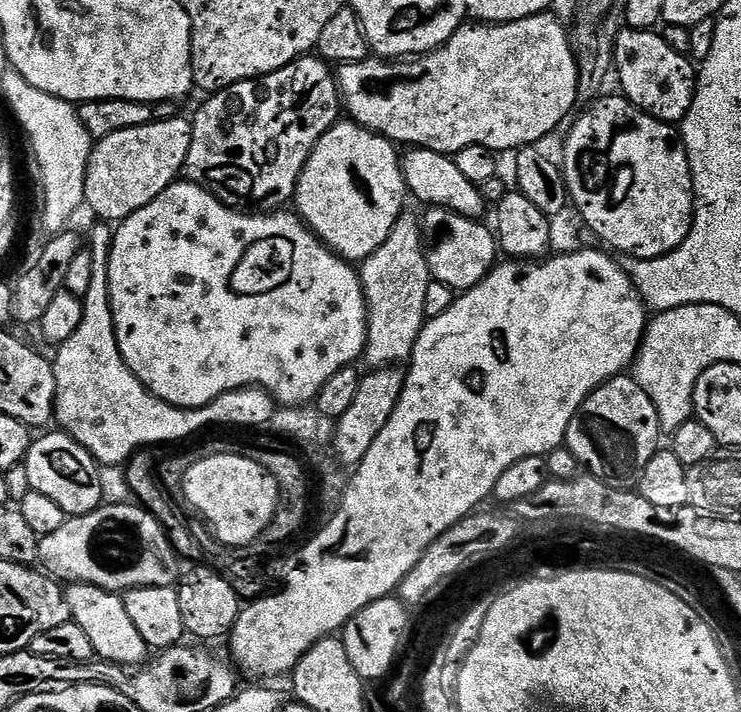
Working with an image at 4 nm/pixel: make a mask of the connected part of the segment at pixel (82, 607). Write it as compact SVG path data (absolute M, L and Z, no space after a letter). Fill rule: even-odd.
M69 583L66 588L68 597L68 615L82 631L90 637L90 646L94 646L96 656L107 660L110 664L140 666L149 659L150 649L142 634L130 622L130 614L126 614L123 599L117 593L108 592L93 584Z

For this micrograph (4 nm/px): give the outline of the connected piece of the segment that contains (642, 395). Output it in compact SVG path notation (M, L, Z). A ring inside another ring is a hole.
M621 374L591 392L568 427L566 447L591 475L616 488L639 485L650 458L661 451L658 410L650 395L631 375Z

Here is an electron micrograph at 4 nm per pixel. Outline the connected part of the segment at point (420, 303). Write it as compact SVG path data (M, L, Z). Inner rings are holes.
M405 211L394 222L386 242L363 260L358 268L360 281L364 287L364 297L368 303L368 341L364 347L363 359L369 360L373 369L400 366L411 357L418 342L418 334L424 328L426 317L426 290L432 283L432 271L428 268L428 254L424 247L424 229L419 215Z

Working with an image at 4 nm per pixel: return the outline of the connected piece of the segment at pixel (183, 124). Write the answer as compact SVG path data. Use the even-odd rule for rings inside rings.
M173 118L171 120L156 120L146 126L134 126L130 130L118 130L118 134L110 134L106 138L95 141L92 145L90 162L86 170L86 190L84 203L87 211L92 211L96 218L104 222L119 222L130 214L142 210L162 190L177 183L178 177L184 171L186 154L190 154L190 138L192 126L187 119Z

